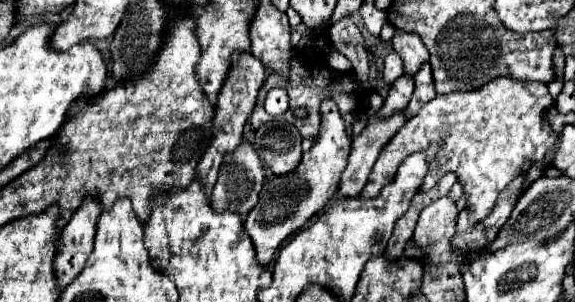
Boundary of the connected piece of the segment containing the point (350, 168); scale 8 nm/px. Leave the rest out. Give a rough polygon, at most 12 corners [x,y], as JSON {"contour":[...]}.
{"contour":[[368,118],[352,142],[336,198],[362,192],[380,150],[406,122]]}

